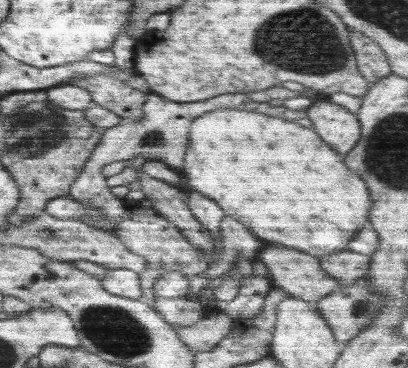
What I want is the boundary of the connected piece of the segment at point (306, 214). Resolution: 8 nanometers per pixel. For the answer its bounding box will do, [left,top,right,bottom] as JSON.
[181,109,371,256]

